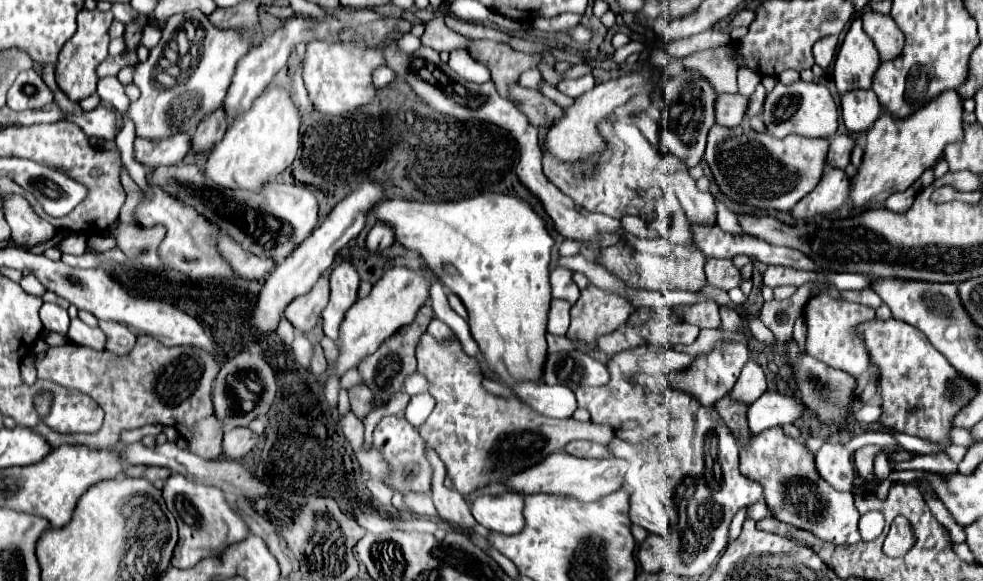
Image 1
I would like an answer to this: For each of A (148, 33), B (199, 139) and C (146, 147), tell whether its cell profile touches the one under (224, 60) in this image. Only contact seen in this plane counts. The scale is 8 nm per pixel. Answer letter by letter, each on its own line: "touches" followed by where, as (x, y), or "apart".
A: touches (159, 39)
B: touches (204, 118)
C: touches (164, 138)

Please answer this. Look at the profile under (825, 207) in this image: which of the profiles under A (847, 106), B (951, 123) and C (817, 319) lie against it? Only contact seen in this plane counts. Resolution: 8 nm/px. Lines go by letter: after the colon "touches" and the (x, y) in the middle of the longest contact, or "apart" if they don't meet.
A: apart
B: touches (848, 190)
C: apart

